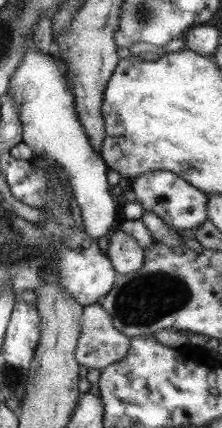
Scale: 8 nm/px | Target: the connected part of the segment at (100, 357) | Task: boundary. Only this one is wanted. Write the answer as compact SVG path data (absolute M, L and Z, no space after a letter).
M95 303L82 308L82 321L74 361L84 373L88 368L103 370L116 363L129 350L129 340L111 324L109 317Z

